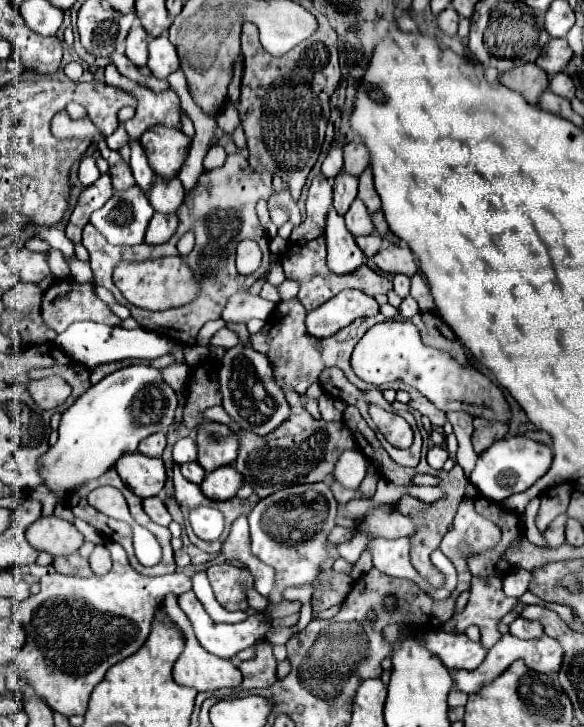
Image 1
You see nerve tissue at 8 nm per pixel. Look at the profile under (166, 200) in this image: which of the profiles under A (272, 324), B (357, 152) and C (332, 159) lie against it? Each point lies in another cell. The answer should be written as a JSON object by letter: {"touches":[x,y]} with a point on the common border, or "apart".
{"A":"apart","B":"apart","C":"apart"}

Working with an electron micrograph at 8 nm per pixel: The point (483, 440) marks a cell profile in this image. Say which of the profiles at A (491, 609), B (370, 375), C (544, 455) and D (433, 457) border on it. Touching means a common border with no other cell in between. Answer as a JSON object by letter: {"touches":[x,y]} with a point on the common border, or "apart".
{"A":"apart","B":{"touches":[491,420]},"C":{"touches":[492,443]},"D":"apart"}

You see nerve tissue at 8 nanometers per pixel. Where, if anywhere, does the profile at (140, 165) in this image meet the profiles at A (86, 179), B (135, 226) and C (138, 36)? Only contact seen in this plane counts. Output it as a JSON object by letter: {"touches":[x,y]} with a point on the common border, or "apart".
{"A":"apart","B":{"touches":[140,186]},"C":"apart"}

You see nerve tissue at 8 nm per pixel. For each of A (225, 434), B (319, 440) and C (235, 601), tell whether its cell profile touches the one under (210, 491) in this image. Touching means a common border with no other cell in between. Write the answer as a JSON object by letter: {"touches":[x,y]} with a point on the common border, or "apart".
{"A":{"touches":[219,467]},"B":{"touches":[238,472]},"C":"apart"}

